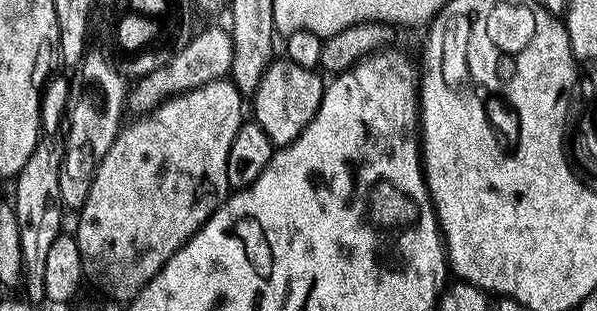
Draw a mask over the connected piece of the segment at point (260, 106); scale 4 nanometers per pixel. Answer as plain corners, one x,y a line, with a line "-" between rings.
285,56
271,62
264,72
256,92
252,95
252,118
260,124
260,128
264,128
264,132
268,132
268,140
272,140
275,148
295,142
300,132
304,132
304,128
308,128
308,124
316,116
324,89
324,78
322,82
318,73
317,69
300,68
300,64

